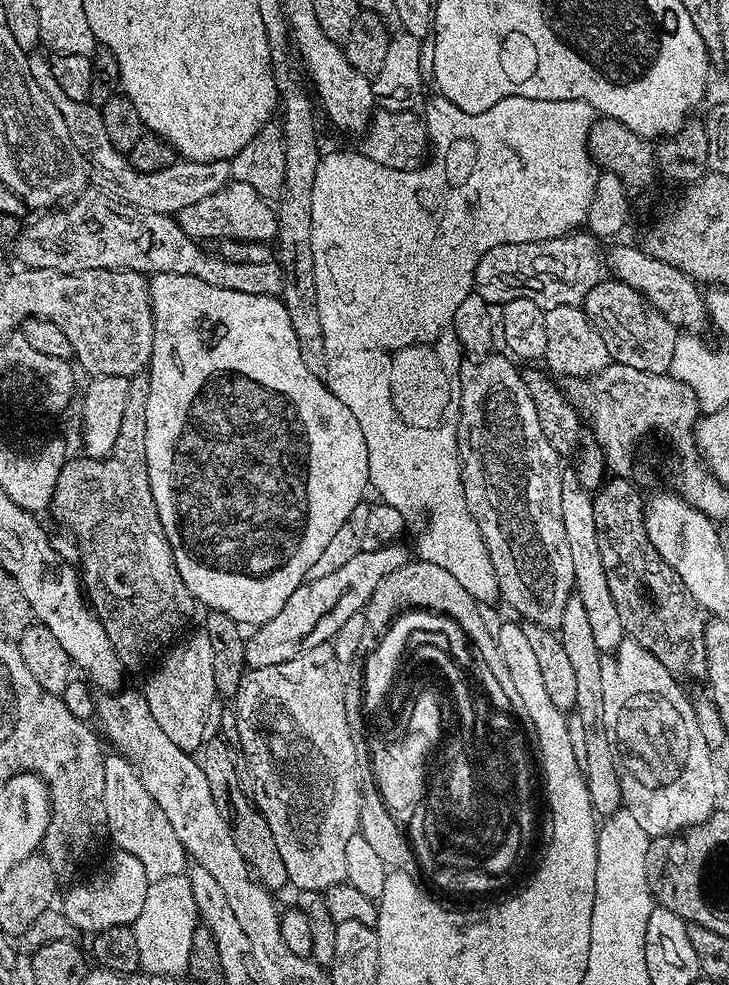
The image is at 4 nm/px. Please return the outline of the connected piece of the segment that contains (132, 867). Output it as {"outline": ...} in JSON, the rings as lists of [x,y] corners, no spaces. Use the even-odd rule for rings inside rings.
{"outline":[[[113,851],[113,864],[101,876],[88,880],[85,884],[76,884],[64,896],[62,911],[64,917],[81,933],[95,934],[107,928],[135,925],[138,914],[142,914],[142,902],[146,902],[150,883],[142,862],[129,852]]]}

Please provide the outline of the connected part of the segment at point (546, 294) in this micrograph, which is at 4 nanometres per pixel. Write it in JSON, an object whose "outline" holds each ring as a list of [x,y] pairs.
{"outline":[[[577,230],[567,236],[555,236],[553,240],[539,240],[525,244],[499,244],[494,246],[482,258],[474,274],[474,292],[484,299],[485,305],[506,305],[514,298],[530,298],[539,308],[545,310],[554,306],[580,306],[583,305],[586,294],[594,290],[594,286],[602,279],[602,248],[597,237],[587,230]]]}

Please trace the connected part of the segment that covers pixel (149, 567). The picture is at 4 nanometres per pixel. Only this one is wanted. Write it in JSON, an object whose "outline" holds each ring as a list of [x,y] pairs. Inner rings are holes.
{"outline":[[[147,375],[131,377],[126,414],[122,414],[122,430],[118,432],[116,449],[103,460],[65,459],[50,505],[50,512],[69,528],[65,529],[76,541],[87,599],[102,622],[118,658],[128,670],[142,667],[151,656],[159,657],[189,627],[188,619],[198,608],[190,590],[186,590],[186,582],[182,582],[182,574],[178,574],[172,547],[166,538],[166,530],[162,530],[162,518],[158,518],[158,506],[154,506],[154,494],[150,490],[144,445],[147,397]]]}

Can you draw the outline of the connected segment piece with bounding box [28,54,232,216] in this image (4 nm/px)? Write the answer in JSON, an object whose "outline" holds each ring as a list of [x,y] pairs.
{"outline":[[[29,55],[30,74],[34,74],[34,82],[42,86],[46,98],[54,102],[54,106],[58,106],[58,114],[62,114],[62,122],[66,122],[70,142],[74,142],[74,146],[78,146],[78,150],[84,155],[91,183],[99,191],[107,192],[109,196],[115,196],[117,200],[122,200],[125,204],[140,209],[141,212],[172,216],[186,210],[186,206],[194,206],[196,202],[202,202],[202,198],[210,198],[232,180],[232,166],[227,160],[194,162],[181,159],[166,170],[157,172],[140,172],[137,168],[133,168],[131,159],[110,142],[110,134],[106,134],[100,109],[89,104],[87,100],[74,102],[74,98],[69,98],[58,86],[58,82],[54,82],[49,57],[40,55]]]}

